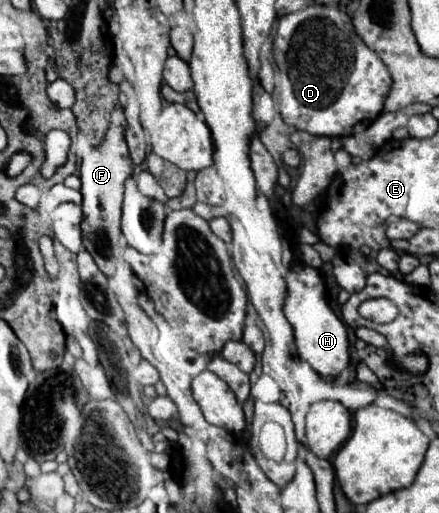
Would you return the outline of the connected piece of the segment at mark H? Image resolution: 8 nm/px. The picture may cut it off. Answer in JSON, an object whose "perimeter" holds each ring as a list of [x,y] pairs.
{"perimeter":[[[297,263],[289,269],[287,277],[287,299],[285,299],[285,317],[295,329],[297,355],[311,365],[315,373],[327,379],[335,379],[343,369],[349,367],[349,331],[347,325],[331,311],[325,299],[325,285],[317,269]]]}

